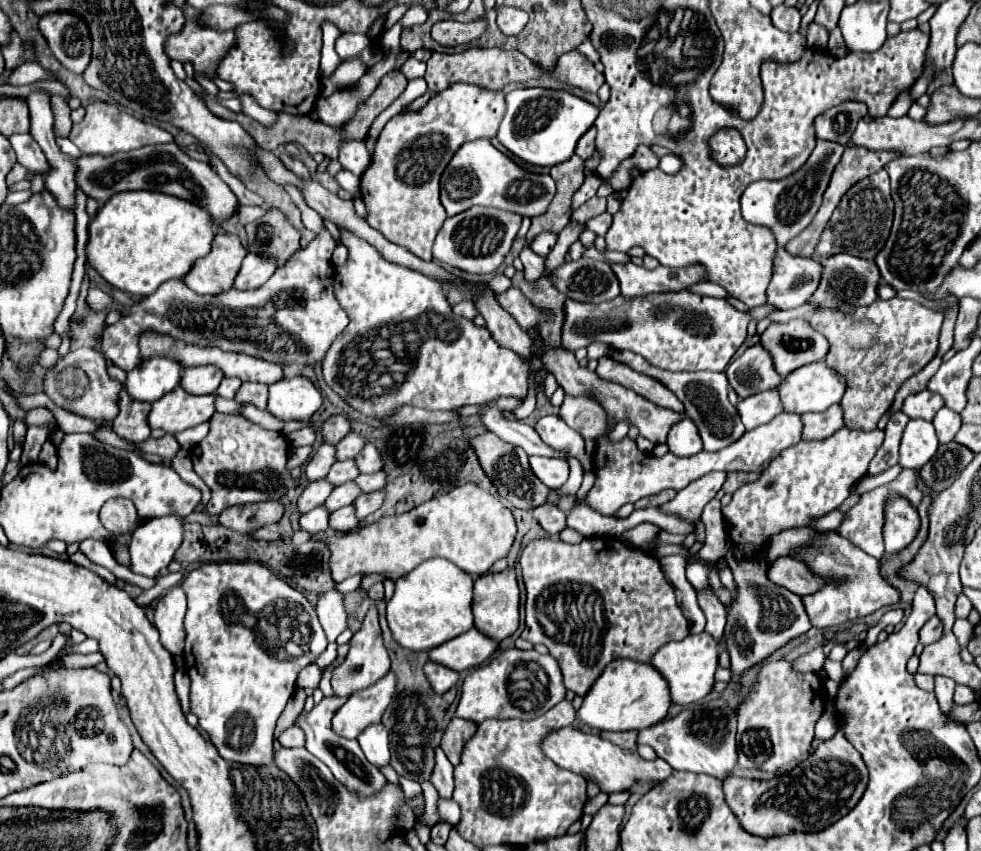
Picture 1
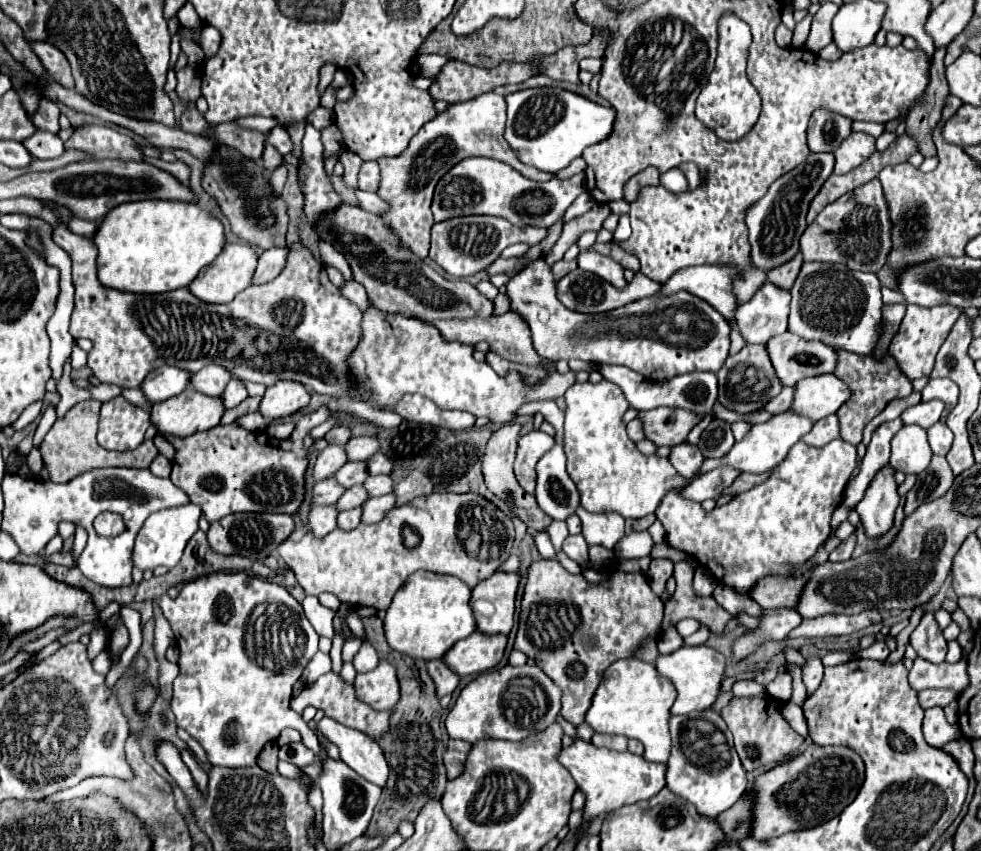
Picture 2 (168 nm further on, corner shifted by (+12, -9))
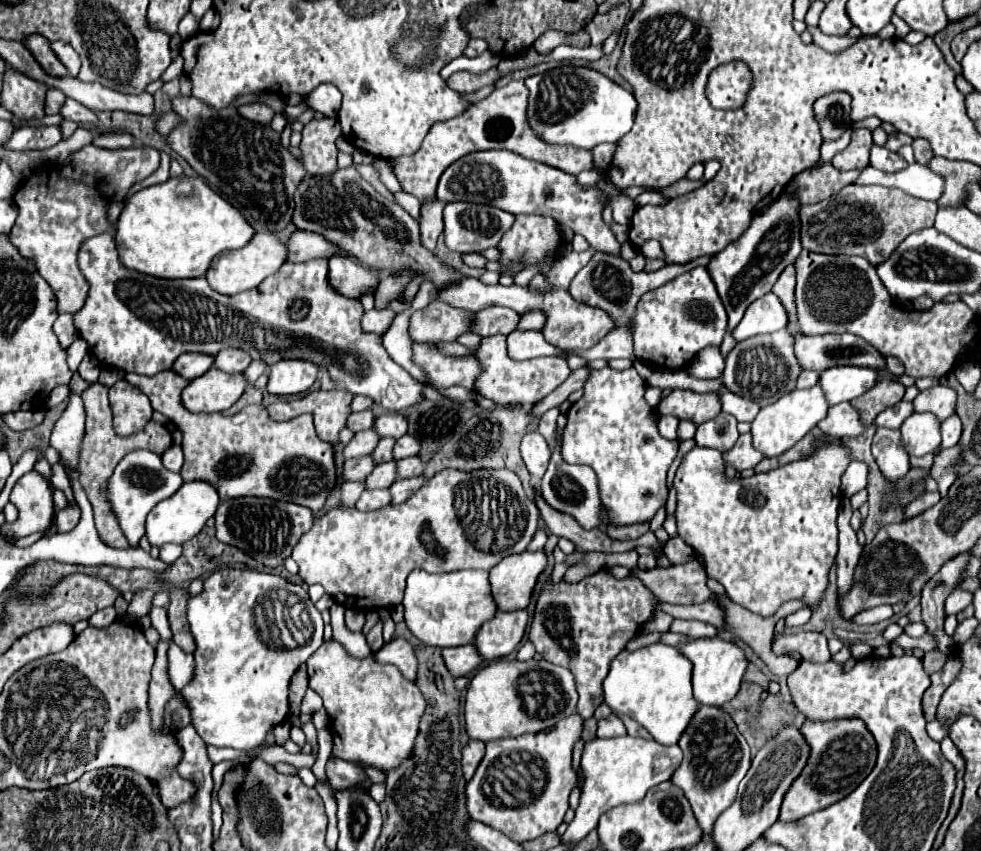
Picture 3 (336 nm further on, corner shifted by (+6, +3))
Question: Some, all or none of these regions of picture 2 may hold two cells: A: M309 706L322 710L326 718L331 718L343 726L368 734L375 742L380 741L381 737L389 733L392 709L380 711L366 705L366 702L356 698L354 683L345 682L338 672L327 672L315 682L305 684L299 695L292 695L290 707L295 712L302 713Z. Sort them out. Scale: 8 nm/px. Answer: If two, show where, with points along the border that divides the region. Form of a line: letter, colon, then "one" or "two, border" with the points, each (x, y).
A: one

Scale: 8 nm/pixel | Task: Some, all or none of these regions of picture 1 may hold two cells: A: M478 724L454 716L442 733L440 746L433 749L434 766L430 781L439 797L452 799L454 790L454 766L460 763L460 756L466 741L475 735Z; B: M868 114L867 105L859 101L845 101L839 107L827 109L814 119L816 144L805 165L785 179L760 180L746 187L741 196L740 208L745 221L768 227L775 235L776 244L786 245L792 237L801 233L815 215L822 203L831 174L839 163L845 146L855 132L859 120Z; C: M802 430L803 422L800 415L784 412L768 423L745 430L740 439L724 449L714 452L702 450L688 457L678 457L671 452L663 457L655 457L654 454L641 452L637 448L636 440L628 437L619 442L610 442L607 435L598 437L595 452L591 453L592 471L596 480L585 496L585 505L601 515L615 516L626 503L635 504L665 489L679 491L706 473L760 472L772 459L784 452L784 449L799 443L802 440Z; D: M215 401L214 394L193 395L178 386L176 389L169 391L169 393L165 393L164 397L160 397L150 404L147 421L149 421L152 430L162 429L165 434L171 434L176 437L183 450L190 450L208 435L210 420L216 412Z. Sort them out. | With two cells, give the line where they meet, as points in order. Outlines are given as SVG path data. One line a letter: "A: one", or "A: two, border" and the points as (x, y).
A: two, border (439, 746), (445, 756), (453, 766)
B: two, border (816, 138), (835, 141), (844, 146)
C: one
D: two, border (209, 420), (207, 419), (173, 435)

